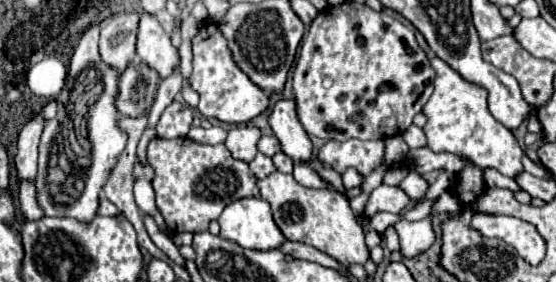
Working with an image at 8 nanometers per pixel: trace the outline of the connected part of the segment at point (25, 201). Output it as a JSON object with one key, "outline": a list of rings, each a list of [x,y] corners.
{"outline":[[[22,181],[19,187],[19,211],[25,221],[37,221],[43,217],[43,211],[37,205],[35,185]]]}

